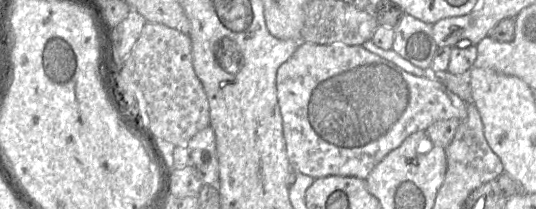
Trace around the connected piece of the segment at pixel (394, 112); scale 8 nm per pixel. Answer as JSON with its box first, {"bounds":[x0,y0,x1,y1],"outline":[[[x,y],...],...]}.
{"bounds":[276,41,467,180],"outline":[[[300,41],[296,51],[276,74],[277,99],[291,170],[314,179],[349,176],[366,180],[373,168],[409,135],[425,131],[440,120],[465,119],[467,102],[448,90],[437,75],[412,75],[391,61],[367,51],[363,45],[319,45]]]}

